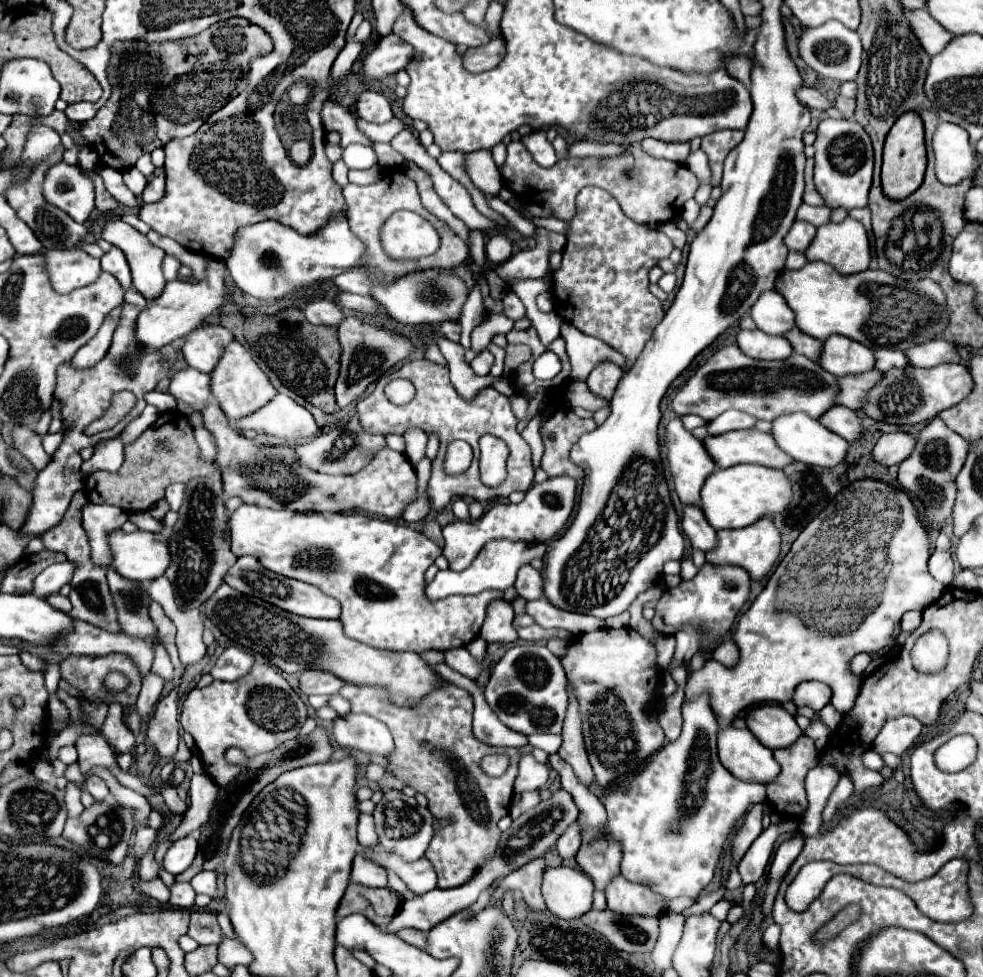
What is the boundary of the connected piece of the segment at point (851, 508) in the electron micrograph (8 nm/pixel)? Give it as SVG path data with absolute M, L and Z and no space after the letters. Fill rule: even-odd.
M858 479L848 489L842 489L824 507L824 511L820 511L804 527L804 531L792 543L790 553L768 579L764 591L740 617L734 631L734 641L740 647L740 663L734 669L728 669L716 661L706 661L702 669L688 677L686 699L708 691L718 723L728 727L732 719L750 705L786 703L792 699L798 683L822 681L832 689L834 709L846 715L854 707L862 683L862 677L852 673L850 659L858 653L880 653L892 647L900 631L902 615L912 609L924 611L944 593L944 585L928 573L930 555L930 531L922 525L918 511L906 491L892 489L888 483L878 479Z

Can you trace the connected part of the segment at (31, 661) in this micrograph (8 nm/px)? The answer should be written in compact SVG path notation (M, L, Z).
M26 651L20 653L20 659L22 659L22 663L24 663L28 669L32 669L32 671L40 671L40 669L46 667L42 659L38 659L38 657L34 657L32 653L26 653Z

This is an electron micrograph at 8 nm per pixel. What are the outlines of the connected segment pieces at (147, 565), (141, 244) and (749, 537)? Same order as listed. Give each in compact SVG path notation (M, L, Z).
M122 529L108 535L112 567L126 579L146 581L160 577L168 563L168 533L134 531L124 533Z
M110 217L104 223L100 237L110 245L118 247L126 255L126 261L132 269L132 285L146 299L154 299L156 295L160 295L160 291L166 285L162 273L162 259L164 259L162 249L154 247L146 239L146 235L138 233L120 217Z
M768 515L760 517L756 523L744 527L744 529L728 529L728 531L718 531L718 543L712 551L706 553L706 561L710 563L732 563L746 567L746 571L752 575L752 579L762 579L770 569L774 567L776 559L780 555L780 531L772 523Z

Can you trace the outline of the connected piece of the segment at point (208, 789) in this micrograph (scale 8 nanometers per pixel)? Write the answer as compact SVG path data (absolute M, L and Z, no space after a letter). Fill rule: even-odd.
M192 775L190 779L190 821L182 821L180 827L170 835L170 841L186 837L188 833L200 829L212 811L212 803L216 801L216 783L206 775Z

